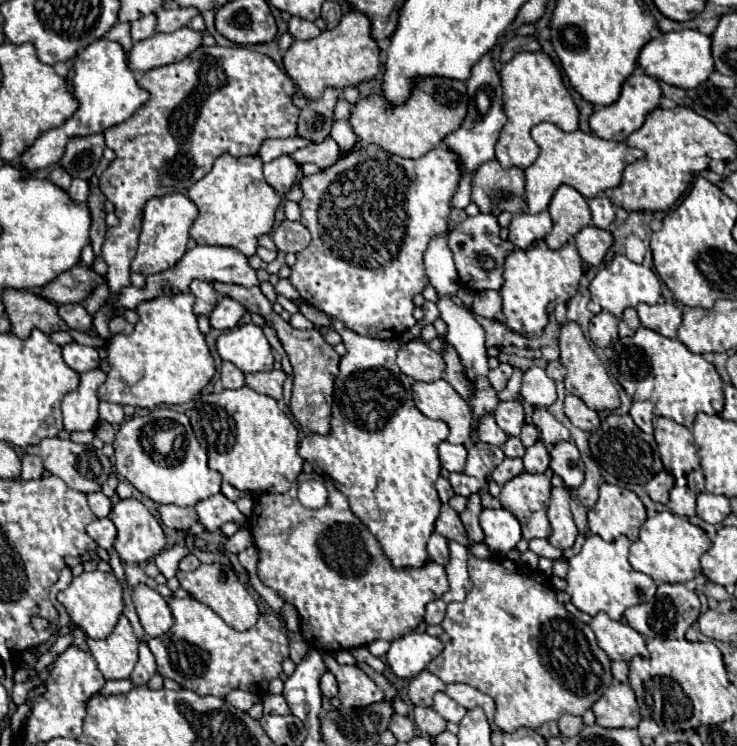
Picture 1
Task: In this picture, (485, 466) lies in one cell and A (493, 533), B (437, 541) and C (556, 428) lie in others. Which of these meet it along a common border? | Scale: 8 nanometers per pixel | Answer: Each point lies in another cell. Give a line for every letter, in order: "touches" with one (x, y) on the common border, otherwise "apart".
A: apart
B: apart
C: apart

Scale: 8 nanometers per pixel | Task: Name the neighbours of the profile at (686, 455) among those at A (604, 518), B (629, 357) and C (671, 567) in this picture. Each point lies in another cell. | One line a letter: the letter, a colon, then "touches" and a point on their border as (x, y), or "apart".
A: apart
B: touches (673, 421)
C: apart

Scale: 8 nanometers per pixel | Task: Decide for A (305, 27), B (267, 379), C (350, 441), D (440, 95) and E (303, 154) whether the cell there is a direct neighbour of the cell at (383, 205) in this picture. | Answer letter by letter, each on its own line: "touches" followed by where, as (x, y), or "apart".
A: apart
B: apart
C: touches (344, 325)
D: touches (400, 155)
E: touches (335, 162)

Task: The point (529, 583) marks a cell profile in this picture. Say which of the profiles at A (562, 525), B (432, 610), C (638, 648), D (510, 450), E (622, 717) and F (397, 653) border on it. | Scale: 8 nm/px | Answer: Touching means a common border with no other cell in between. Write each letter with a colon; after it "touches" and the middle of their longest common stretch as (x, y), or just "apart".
A: apart
B: touches (444, 615)
C: touches (597, 643)
D: apart
E: touches (602, 695)
F: touches (438, 653)

